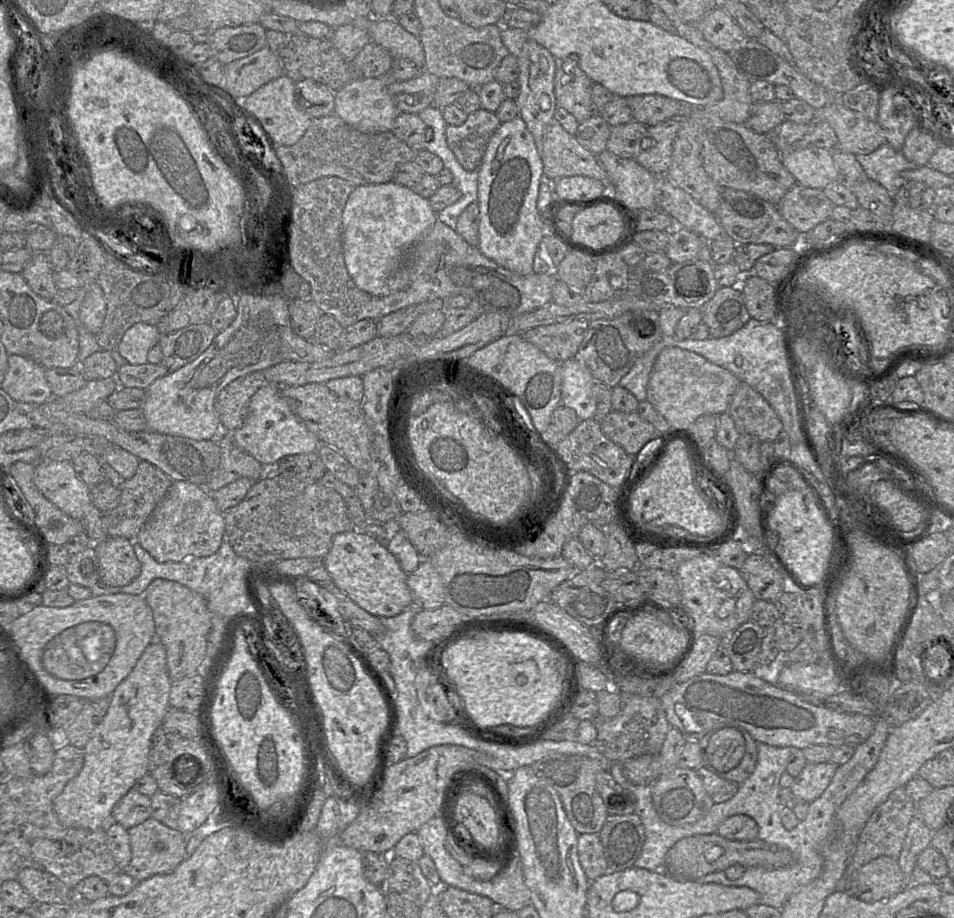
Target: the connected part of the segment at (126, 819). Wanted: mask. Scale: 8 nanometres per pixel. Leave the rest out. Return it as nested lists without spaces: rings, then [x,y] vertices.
[[[131,788],[113,807],[112,819],[128,830],[151,817],[151,798]]]

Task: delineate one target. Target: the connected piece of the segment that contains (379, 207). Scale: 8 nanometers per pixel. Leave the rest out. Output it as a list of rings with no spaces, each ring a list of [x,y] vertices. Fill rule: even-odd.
[[[393,181],[359,185],[349,195],[342,212],[342,249],[345,266],[355,285],[374,296],[389,294],[388,280],[401,267],[411,248],[437,221],[429,199]]]

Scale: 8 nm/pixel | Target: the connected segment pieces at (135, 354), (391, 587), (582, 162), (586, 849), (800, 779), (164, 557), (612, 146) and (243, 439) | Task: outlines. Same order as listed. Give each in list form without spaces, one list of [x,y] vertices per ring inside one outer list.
[[[136,323],[124,333],[116,350],[127,363],[145,364],[149,350],[159,344],[160,337],[156,325]]]
[[[346,531],[336,534],[322,562],[336,587],[359,607],[377,617],[393,617],[412,604],[407,576],[397,559],[374,537]]]
[[[556,120],[551,123],[542,140],[541,158],[548,180],[581,175],[609,184],[608,175],[597,156]]]
[[[578,834],[577,849],[580,864],[589,881],[608,872],[598,834]]]
[[[831,762],[807,763],[794,777],[791,793],[799,802],[810,803],[817,799],[831,783],[837,765]]]
[[[173,481],[165,496],[136,536],[136,540],[157,562],[213,555],[224,540],[225,521],[212,494],[187,481]]]
[[[636,120],[611,127],[606,149],[619,157],[636,159],[643,151],[641,149],[642,139],[648,137],[647,128]]]
[[[271,383],[260,387],[250,398],[245,422],[231,432],[231,438],[239,448],[249,453],[266,469],[275,467],[286,456],[317,452],[320,447],[317,436],[292,412],[281,395],[280,388]]]

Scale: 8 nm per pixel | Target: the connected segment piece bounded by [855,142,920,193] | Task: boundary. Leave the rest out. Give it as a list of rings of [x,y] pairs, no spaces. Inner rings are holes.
[[[887,142],[882,144],[879,148],[877,148],[875,151],[873,151],[870,154],[867,155],[855,155],[857,161],[862,166],[863,170],[867,174],[868,178],[878,182],[881,186],[883,186],[887,191],[890,193],[896,193],[900,187],[902,187],[906,182],[904,181],[903,177],[901,176],[901,173],[908,169],[913,169],[914,167],[920,167],[920,166],[914,166],[909,160],[905,158],[905,156],[902,154],[901,151],[895,150],[890,144]]]

